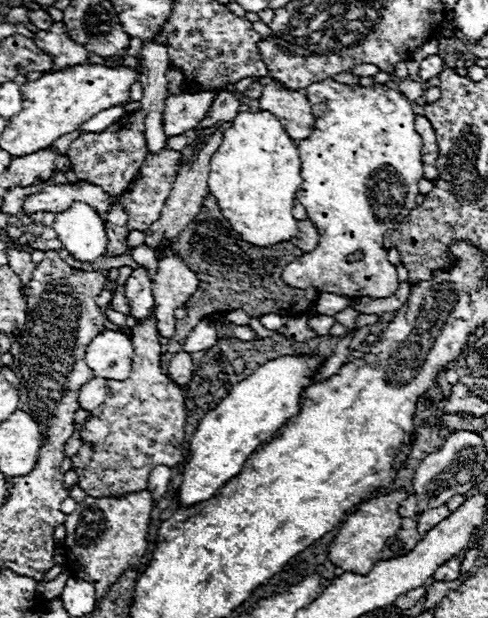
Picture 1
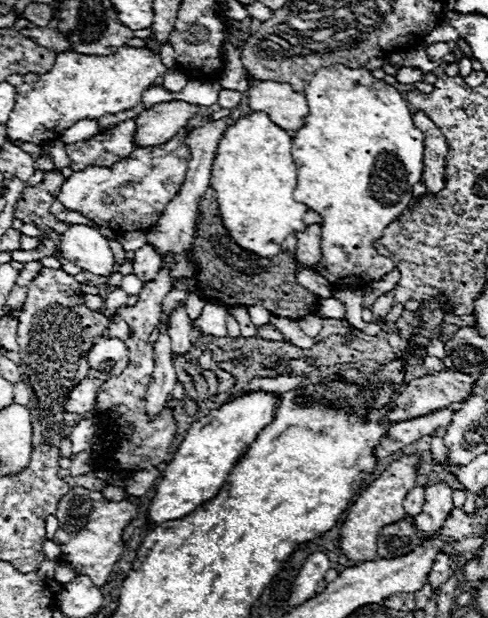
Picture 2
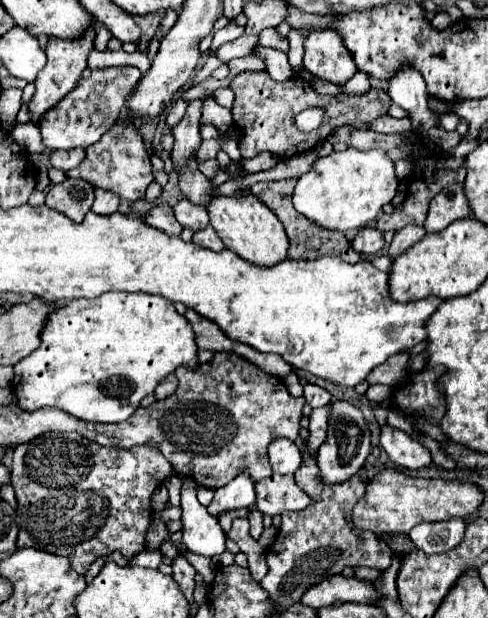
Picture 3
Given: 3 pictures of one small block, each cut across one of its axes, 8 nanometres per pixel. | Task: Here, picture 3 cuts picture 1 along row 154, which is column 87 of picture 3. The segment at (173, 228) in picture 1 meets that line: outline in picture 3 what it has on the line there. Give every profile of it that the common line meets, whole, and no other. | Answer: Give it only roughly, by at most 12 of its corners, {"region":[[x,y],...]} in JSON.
{"region":[[66,178],[46,194],[46,206],[82,222],[94,186]]}

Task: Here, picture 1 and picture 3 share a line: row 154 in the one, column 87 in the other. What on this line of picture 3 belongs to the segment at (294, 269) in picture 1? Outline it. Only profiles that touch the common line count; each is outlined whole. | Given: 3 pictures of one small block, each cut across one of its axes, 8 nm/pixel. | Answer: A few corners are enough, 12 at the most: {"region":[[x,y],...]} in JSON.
{"region":[[174,304],[56,308],[14,366],[18,408],[124,422],[196,342]]}

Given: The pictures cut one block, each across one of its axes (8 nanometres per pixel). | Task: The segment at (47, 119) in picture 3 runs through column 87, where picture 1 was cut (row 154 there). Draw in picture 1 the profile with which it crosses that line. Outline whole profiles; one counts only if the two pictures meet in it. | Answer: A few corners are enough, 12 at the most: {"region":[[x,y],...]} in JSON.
{"region":[[98,112],[68,150],[76,176],[114,198],[148,154],[144,112]]}

